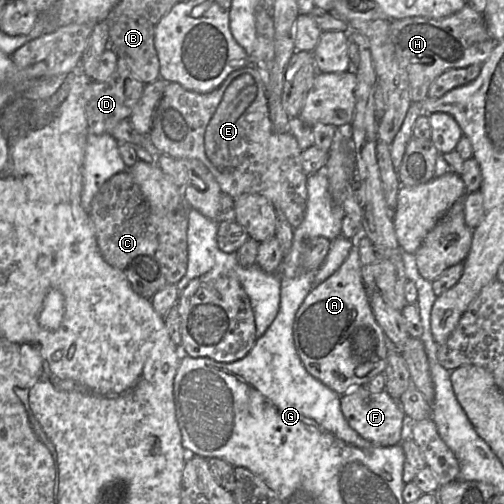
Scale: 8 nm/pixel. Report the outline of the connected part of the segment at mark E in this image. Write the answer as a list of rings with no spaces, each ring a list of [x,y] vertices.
[[[254,66],[232,72],[221,86],[208,94],[167,82],[149,139],[160,153],[201,161],[215,177],[222,193],[233,198],[243,193],[258,193],[271,201],[294,229],[302,223],[308,178],[302,168],[302,150],[291,133],[278,133],[273,128],[267,93]]]

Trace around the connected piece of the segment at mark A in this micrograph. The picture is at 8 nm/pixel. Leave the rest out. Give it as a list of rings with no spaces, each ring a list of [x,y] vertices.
[[[351,186],[343,202],[343,209],[358,226],[358,234],[350,238],[352,248],[339,269],[309,292],[297,311],[293,325],[294,344],[303,366],[310,375],[340,396],[355,387],[365,386],[376,375],[383,373],[387,366],[388,355],[387,337],[375,319],[362,278],[359,249],[362,208],[351,193]]]

